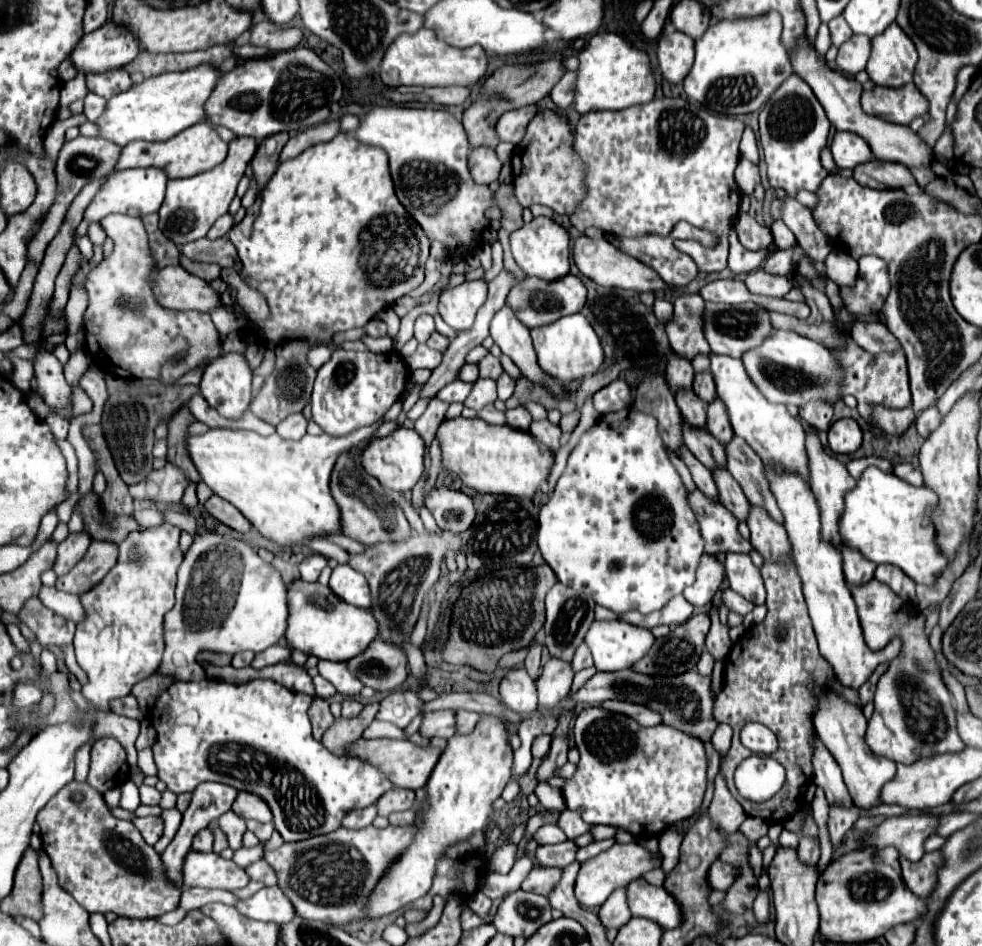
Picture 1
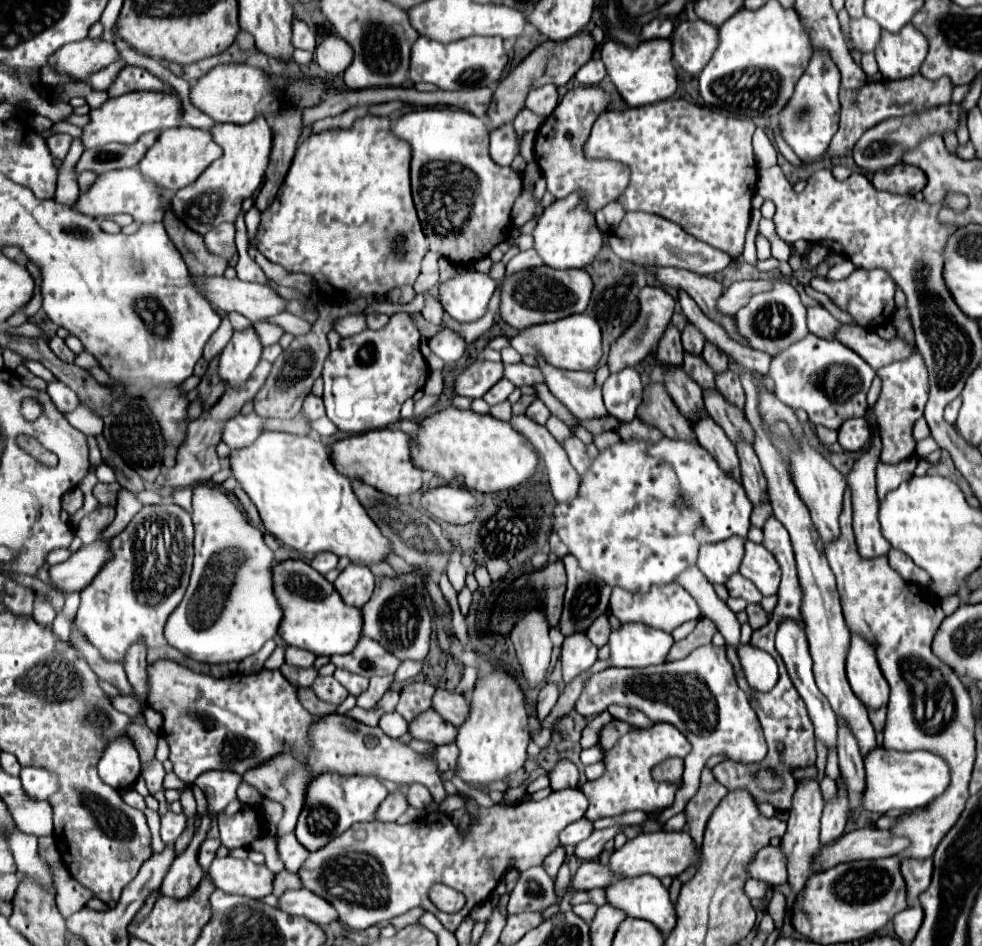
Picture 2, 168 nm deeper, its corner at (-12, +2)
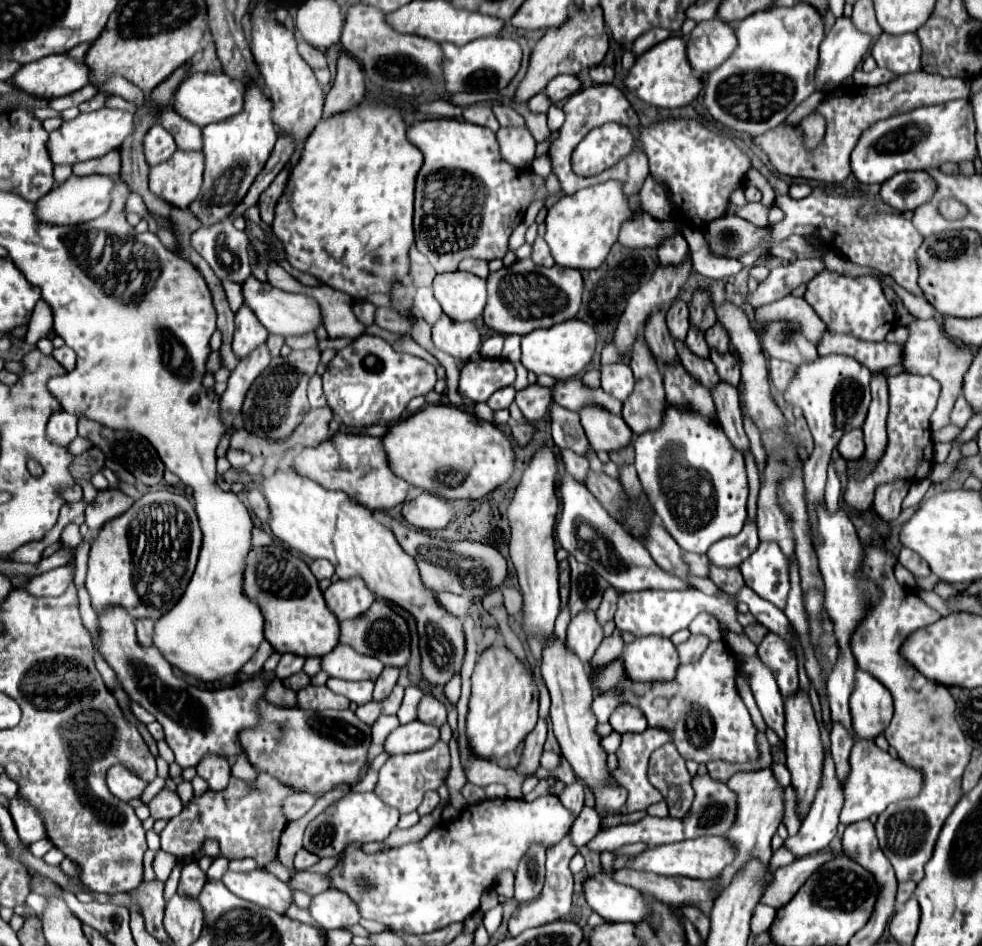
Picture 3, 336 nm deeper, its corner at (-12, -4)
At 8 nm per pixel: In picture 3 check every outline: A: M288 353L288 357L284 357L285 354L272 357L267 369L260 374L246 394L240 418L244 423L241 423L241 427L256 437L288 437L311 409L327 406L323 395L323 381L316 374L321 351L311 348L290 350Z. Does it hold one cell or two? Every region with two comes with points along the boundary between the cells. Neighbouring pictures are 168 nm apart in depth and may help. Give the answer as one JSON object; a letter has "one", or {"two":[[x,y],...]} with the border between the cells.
{"A":{"two":[[315,374],[310,378],[306,387],[306,398],[311,408]]}}

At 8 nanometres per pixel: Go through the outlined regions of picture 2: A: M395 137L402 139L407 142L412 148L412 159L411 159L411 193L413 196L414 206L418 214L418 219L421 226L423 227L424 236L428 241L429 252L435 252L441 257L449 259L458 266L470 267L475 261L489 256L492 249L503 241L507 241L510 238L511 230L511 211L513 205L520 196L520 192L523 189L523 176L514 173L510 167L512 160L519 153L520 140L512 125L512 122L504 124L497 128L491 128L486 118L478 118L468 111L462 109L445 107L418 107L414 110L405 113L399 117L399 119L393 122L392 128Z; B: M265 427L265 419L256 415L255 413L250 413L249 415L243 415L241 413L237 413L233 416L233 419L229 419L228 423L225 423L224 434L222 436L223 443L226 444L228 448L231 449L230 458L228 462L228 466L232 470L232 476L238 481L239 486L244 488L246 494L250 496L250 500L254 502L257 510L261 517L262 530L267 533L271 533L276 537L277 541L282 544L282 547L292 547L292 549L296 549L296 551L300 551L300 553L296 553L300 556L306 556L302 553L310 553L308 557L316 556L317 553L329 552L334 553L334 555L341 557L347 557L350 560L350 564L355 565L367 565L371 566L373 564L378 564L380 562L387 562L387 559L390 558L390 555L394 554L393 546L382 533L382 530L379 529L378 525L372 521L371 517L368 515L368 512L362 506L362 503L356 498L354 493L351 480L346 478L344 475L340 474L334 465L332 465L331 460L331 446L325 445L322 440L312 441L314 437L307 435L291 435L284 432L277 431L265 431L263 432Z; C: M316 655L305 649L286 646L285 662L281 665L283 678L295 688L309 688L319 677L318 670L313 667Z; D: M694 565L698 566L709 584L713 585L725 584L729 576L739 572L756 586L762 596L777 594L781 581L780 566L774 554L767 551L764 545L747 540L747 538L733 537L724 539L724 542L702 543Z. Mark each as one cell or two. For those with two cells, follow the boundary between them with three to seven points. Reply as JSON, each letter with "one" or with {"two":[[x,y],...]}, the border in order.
{"A":{"two":[[491,128],[488,136],[488,152],[497,164],[509,166]]},"B":{"two":[[263,432],[248,446],[231,450]]},"C":{"two":[[285,662],[300,667],[312,666]]},"D":{"two":[[747,540],[744,543],[744,553],[738,568],[739,571]]}}

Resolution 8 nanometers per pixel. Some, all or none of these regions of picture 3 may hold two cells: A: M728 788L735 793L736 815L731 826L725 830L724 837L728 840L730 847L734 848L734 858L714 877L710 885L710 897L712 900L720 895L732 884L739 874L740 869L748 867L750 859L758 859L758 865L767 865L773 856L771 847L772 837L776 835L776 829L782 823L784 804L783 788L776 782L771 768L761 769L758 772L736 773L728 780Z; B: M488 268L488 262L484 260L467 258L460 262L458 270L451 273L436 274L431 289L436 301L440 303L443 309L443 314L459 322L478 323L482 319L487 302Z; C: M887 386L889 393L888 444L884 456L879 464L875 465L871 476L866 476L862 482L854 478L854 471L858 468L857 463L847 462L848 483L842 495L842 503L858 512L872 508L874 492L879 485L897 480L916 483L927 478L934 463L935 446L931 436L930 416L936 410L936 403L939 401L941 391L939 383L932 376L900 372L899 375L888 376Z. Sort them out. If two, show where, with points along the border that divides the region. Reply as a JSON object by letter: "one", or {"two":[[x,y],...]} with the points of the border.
{"A":"one","B":{"two":[[458,270],[472,272],[486,280]]},"C":"one"}

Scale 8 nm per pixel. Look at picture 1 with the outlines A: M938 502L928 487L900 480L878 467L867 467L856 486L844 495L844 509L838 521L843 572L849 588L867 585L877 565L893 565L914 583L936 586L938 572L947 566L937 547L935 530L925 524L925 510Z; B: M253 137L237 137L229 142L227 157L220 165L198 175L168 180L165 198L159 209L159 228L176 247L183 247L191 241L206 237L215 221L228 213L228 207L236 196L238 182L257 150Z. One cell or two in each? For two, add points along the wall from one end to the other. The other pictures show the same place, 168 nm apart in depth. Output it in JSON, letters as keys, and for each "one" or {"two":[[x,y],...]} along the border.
{"A":{"two":[[841,546],[855,549],[876,566]]},"B":"one"}

